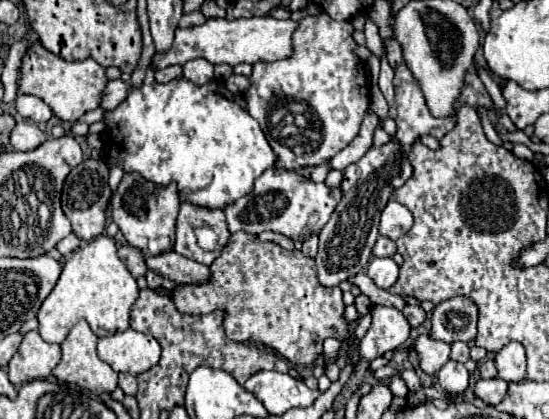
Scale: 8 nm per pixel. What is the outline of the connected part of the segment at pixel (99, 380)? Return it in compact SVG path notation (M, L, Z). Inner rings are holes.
M84 319L80 323L76 323L74 329L68 333L68 337L62 343L62 359L60 359L58 367L52 371L52 375L58 381L74 383L78 387L84 387L84 389L96 393L96 395L112 393L116 389L118 375L112 371L112 367L108 363L98 359L98 355L96 355L96 341L98 341L98 337L94 335L94 331L90 329L90 325Z

